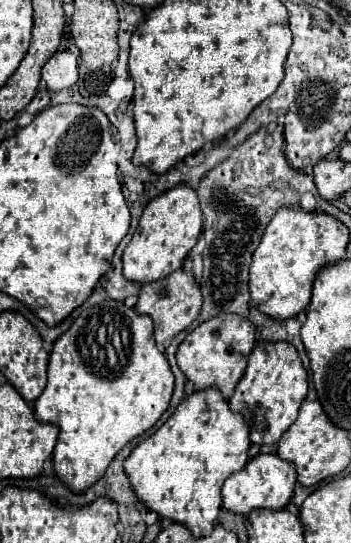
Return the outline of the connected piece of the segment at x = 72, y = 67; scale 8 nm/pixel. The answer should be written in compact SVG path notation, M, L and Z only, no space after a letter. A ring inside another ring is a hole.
M70 50L56 52L42 68L42 80L48 90L70 88L78 80L78 56Z

